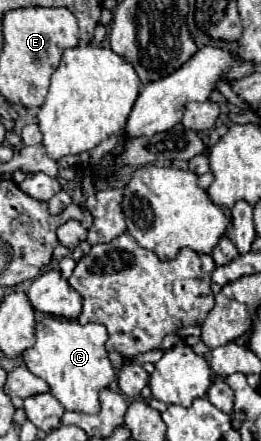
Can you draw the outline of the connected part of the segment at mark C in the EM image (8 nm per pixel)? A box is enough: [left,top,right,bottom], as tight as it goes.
[21,314,115,414]

